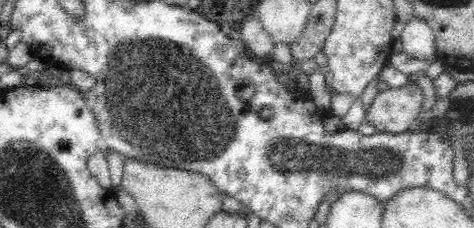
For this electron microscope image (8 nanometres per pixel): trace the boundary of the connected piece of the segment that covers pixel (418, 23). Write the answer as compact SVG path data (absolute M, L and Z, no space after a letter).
M412 17L406 23L400 37L402 37L402 47L406 55L416 57L418 61L428 61L428 63L436 61L436 51L438 51L436 37L434 37L432 27L426 21Z

